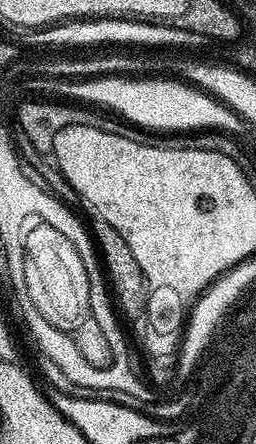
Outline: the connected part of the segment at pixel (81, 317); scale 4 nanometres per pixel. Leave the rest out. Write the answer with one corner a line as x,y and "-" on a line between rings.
48,224
36,225
27,232
25,286
37,310
62,332
78,333
90,321
90,282
85,264
69,238

